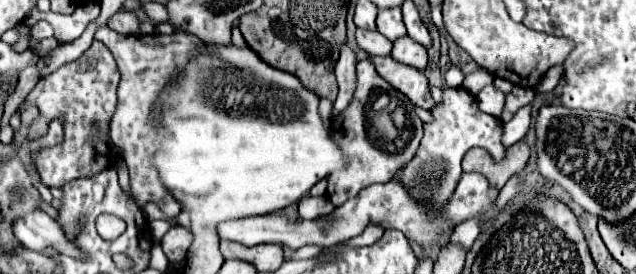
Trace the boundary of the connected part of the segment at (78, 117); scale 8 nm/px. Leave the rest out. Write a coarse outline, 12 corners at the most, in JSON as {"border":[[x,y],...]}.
{"border":[[105,44],[41,78],[19,106],[63,118],[33,152],[57,188],[109,168],[121,72]]}

